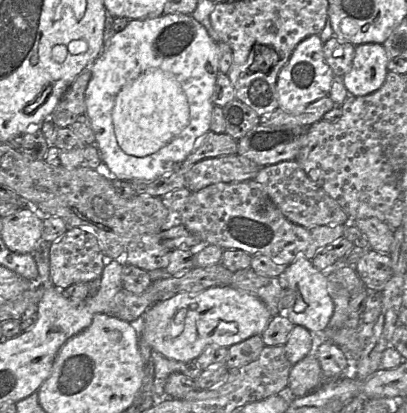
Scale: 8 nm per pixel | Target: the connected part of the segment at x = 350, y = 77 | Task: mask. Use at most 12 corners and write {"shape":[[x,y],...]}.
{"shape":[[383,44],[355,46],[343,76],[348,96],[365,96],[386,80]]}

